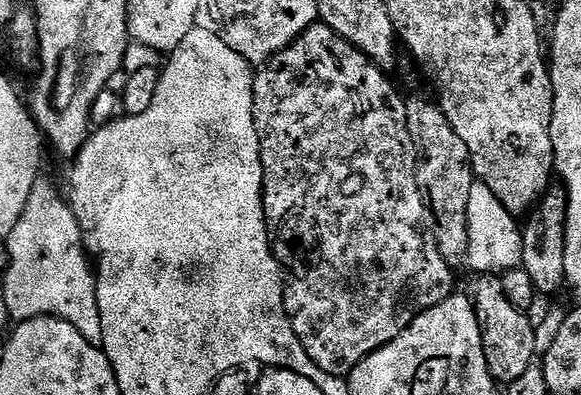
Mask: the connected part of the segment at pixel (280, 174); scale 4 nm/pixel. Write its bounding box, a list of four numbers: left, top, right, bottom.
[252,21,454,376]

